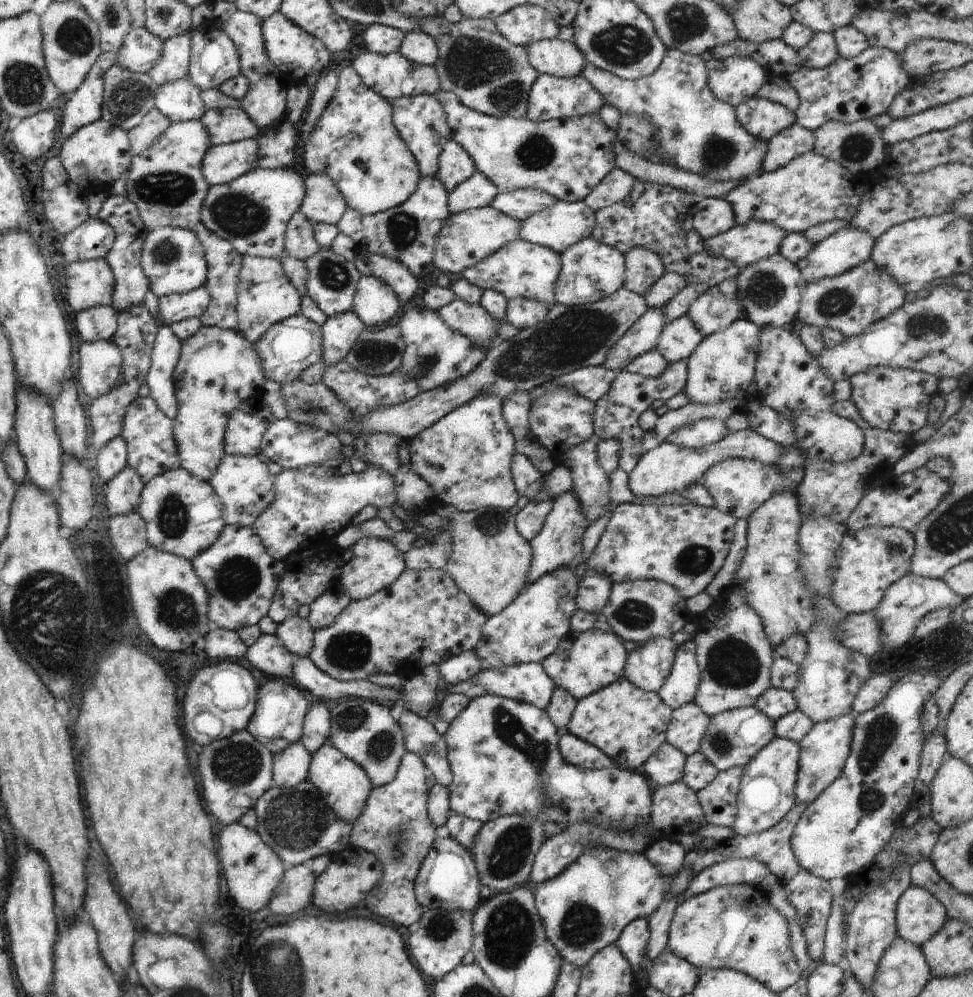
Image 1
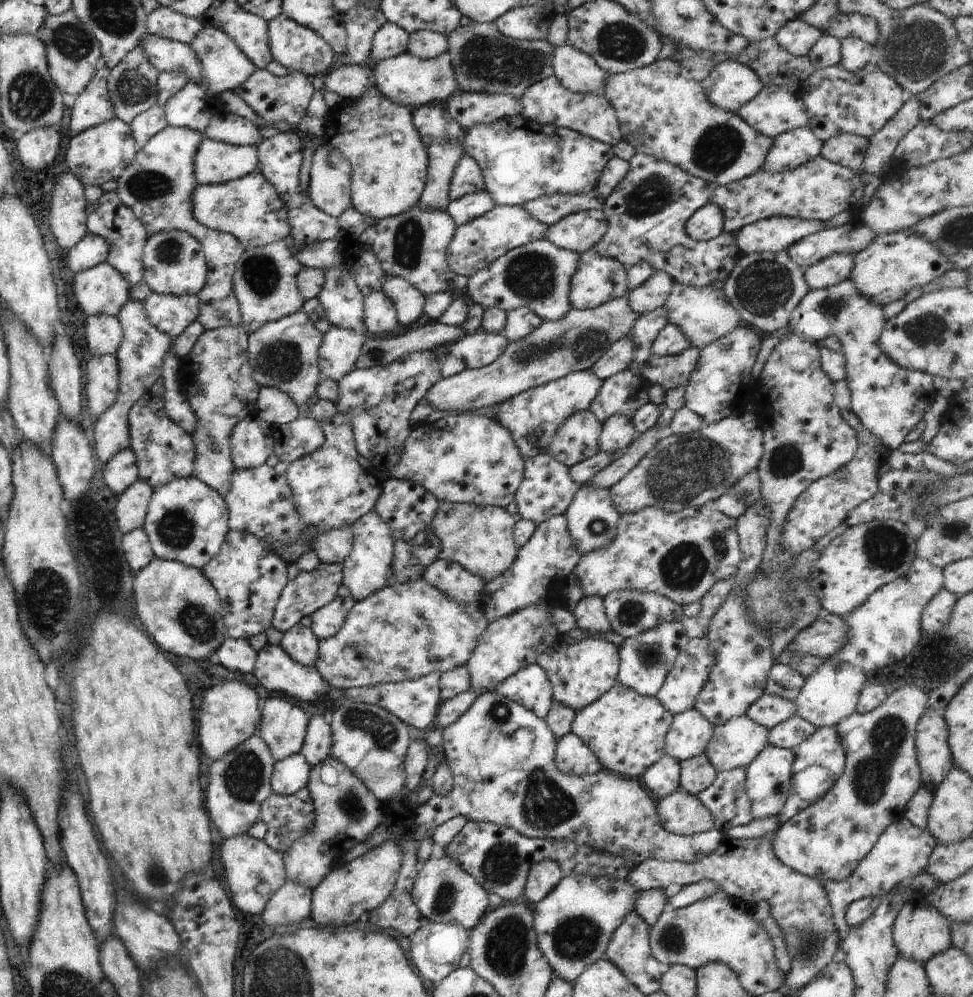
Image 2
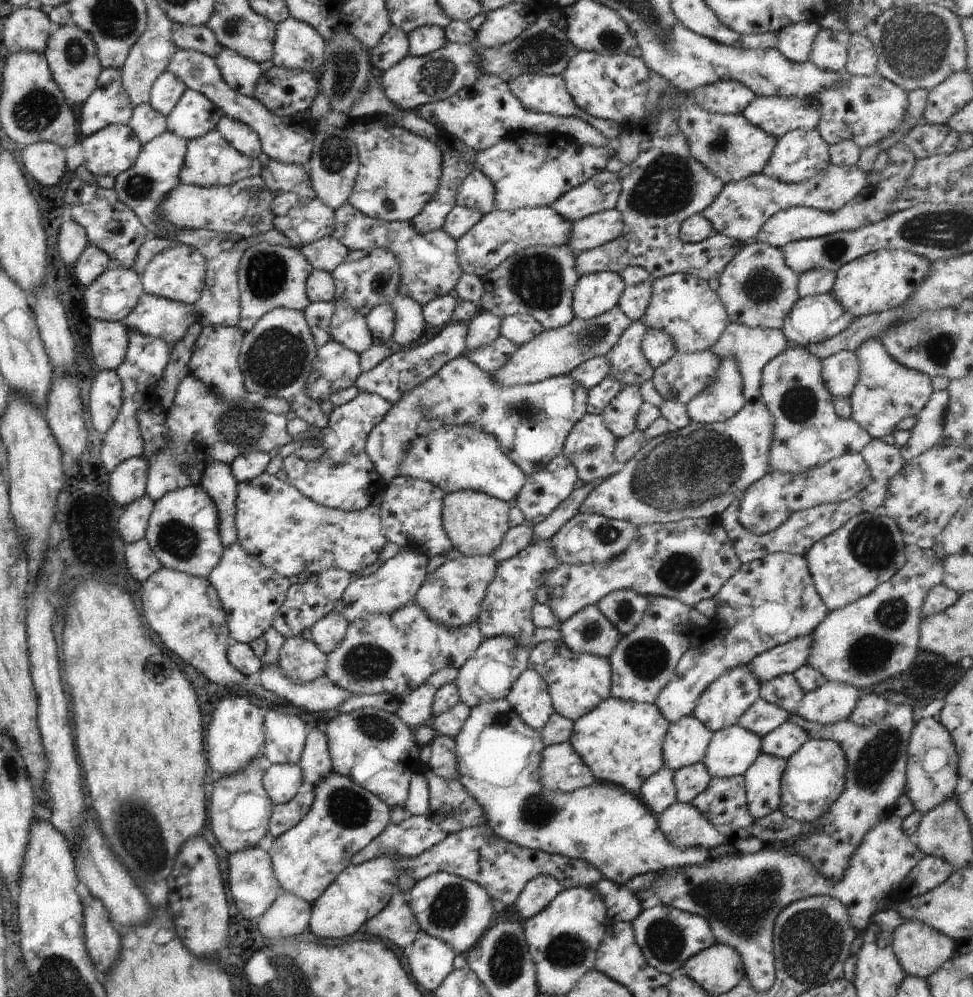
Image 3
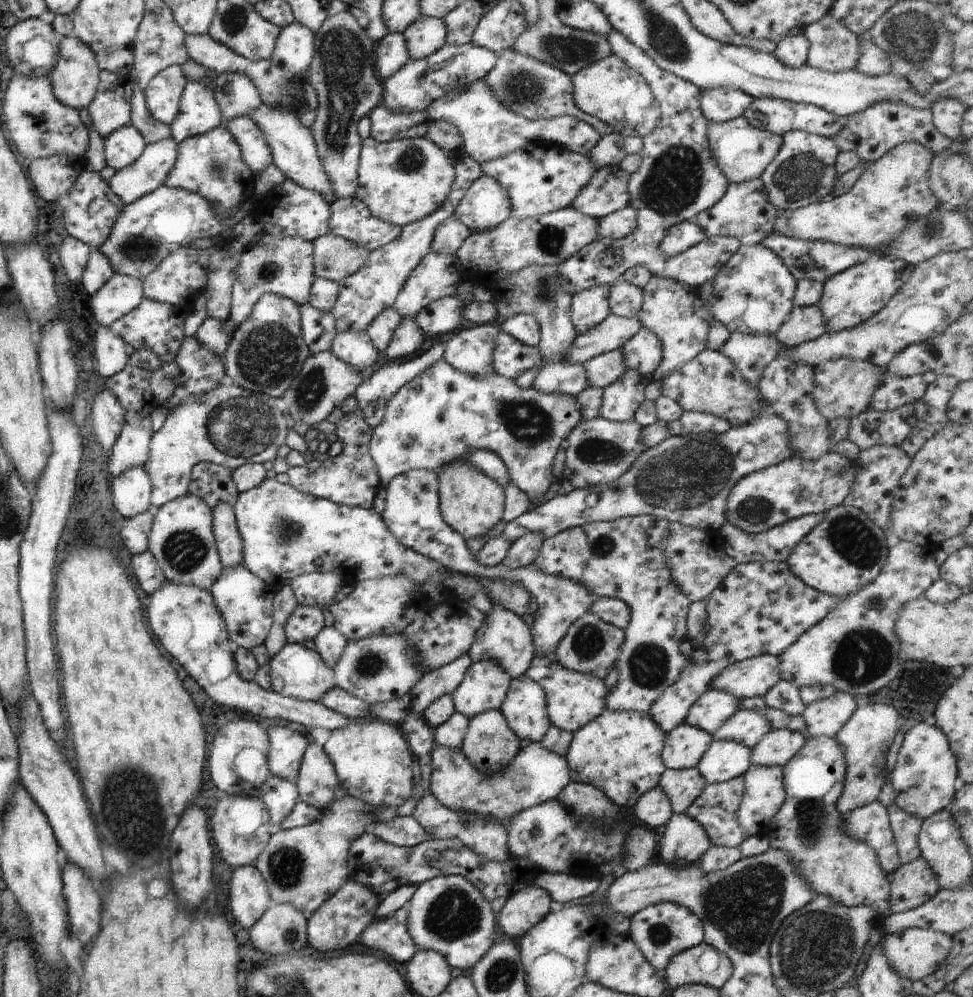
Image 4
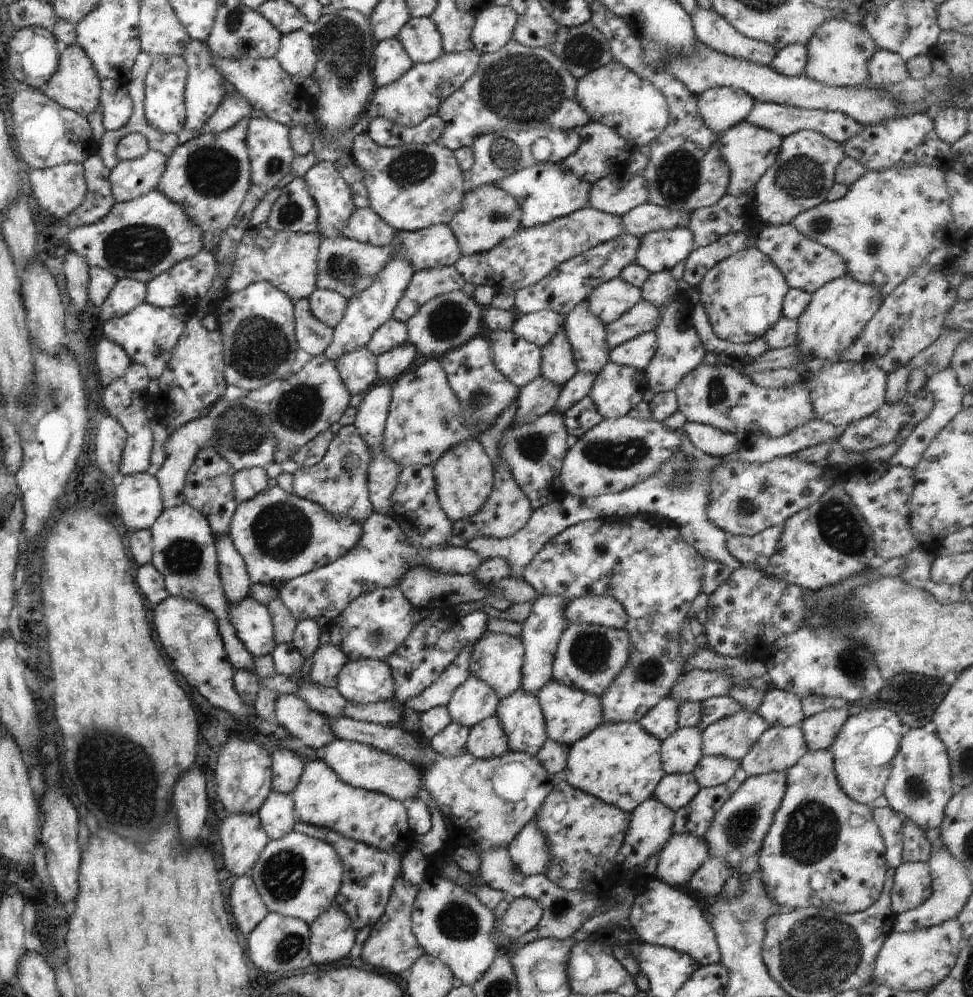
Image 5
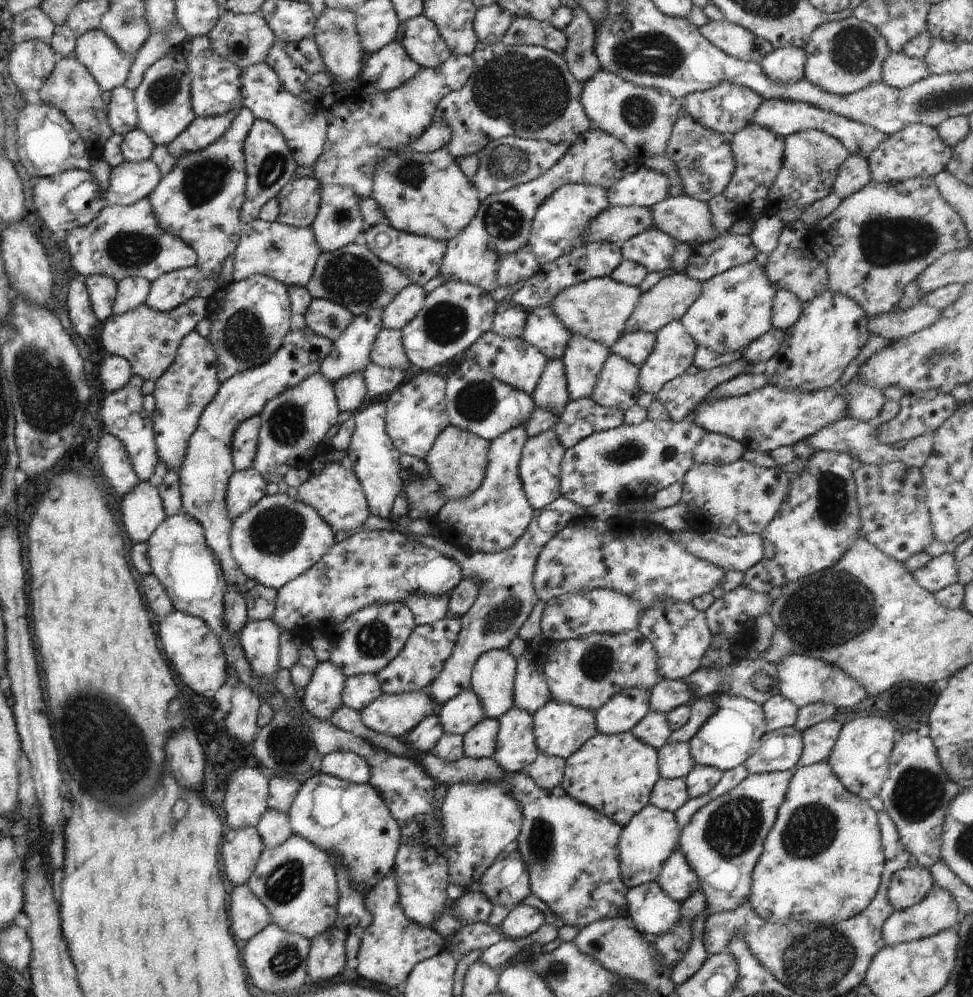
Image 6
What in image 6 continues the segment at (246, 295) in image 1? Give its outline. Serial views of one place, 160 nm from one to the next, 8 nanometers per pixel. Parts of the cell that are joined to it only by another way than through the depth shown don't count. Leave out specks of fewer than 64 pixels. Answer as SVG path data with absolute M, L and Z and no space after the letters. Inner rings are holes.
M257 218L242 224L235 241L230 274L235 282L253 275L267 275L283 286L304 287L320 253L310 226L292 227L277 221L268 222Z

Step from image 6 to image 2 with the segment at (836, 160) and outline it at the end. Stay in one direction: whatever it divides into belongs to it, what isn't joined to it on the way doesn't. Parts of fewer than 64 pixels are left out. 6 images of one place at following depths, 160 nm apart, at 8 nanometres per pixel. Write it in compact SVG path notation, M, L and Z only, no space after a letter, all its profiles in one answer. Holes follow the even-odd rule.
M808 127L789 129L773 139L762 169L771 173L793 170L820 154L822 140Z

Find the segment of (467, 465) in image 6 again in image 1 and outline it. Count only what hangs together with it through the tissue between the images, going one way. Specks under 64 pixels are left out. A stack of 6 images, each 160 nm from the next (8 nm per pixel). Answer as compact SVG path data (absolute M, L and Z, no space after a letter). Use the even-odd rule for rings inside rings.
M439 503L424 512L422 527L441 526L445 519L451 520L448 526L451 548L443 569L457 588L489 618L514 601L525 588L526 572L532 557L529 543L517 532L514 516L502 508L481 507L474 511L460 511Z

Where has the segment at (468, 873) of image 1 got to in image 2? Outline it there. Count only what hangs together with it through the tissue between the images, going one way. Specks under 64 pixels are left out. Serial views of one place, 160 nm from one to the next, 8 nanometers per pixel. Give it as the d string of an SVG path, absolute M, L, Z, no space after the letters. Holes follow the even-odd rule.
M447 855L428 858L415 865L416 877L411 889L411 900L419 914L430 923L461 925L471 930L487 912L487 892L477 881L459 868Z

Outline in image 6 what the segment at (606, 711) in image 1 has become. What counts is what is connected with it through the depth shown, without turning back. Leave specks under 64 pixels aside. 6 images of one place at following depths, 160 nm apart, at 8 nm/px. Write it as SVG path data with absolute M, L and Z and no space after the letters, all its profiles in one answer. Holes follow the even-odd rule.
M630 731L614 735L597 733L564 760L559 785L567 796L606 816L622 828L648 804L650 790L660 778L657 759L657 751L637 740Z

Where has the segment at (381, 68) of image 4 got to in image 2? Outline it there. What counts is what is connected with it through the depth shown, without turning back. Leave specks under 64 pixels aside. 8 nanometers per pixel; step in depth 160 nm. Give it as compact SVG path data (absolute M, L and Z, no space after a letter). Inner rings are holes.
M382 24L372 36L369 58L379 62L406 52L408 33L396 24Z

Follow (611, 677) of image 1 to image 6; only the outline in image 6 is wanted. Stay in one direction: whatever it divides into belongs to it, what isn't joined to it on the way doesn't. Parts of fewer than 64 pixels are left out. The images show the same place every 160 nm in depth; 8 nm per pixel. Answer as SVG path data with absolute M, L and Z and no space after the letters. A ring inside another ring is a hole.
M550 699L532 714L532 733L538 753L565 760L596 734L594 712Z

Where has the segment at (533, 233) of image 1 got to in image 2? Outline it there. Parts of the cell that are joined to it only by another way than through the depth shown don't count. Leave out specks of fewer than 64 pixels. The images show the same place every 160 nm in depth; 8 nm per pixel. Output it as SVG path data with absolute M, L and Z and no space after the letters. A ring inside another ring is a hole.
M600 210L579 211L548 225L542 238L557 248L581 254L601 240L605 231L606 224Z

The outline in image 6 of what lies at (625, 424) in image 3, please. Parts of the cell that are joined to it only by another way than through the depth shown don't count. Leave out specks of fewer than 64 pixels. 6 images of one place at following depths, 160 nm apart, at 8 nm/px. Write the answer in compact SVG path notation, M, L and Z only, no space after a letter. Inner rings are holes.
M610 352L589 398L599 406L626 411L635 405L635 398L641 394L636 383L637 375L638 366Z

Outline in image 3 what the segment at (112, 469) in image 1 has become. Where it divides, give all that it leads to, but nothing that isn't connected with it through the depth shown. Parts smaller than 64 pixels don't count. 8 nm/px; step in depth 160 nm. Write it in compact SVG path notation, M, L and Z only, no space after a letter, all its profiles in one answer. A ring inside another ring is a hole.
M131 457L120 462L109 474L109 494L123 508L145 495L148 466L145 458Z

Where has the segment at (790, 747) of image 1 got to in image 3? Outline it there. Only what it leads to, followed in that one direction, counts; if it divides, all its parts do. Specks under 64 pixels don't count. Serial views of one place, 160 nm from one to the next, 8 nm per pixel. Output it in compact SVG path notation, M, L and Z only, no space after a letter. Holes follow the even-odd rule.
M759 753L742 774L746 792L747 812L752 819L763 818L778 810L782 792L779 780L785 770L785 759Z

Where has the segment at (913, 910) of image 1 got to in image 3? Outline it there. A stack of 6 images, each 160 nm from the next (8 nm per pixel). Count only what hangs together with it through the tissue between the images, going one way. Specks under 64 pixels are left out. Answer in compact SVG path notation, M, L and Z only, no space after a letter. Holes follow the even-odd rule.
M903 921L892 934L892 953L907 975L920 979L933 974L945 961L949 961L955 948L955 941L929 928L919 921Z

